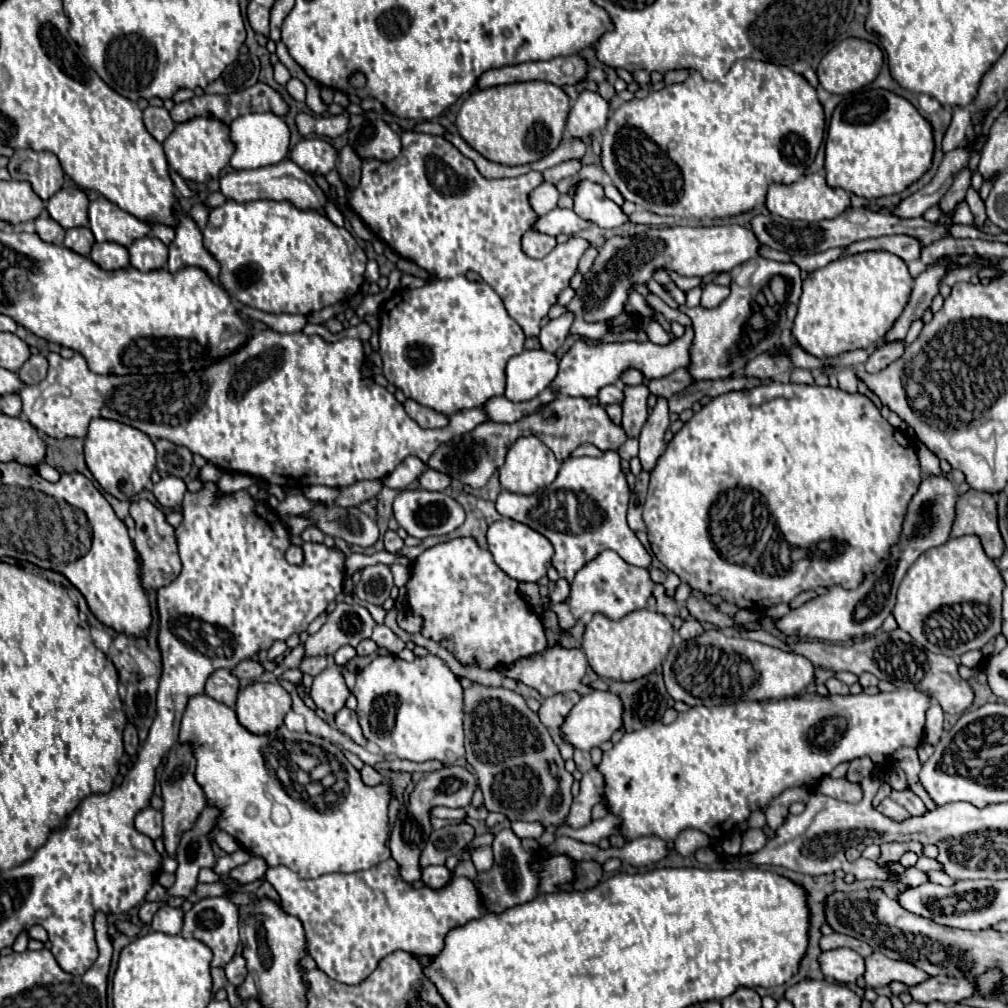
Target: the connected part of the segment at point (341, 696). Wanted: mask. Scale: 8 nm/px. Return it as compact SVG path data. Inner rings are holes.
M333 662L319 676L315 676L313 686L311 686L313 702L321 710L325 710L327 714L337 714L345 706L349 694L351 692L345 686L345 680L341 676L341 668Z

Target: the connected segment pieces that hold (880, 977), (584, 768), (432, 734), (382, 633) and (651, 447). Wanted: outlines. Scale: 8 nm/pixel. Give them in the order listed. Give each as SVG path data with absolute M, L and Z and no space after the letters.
M873 952L865 958L865 982L869 988L877 990L883 986L889 986L891 982L901 982L905 986L917 986L931 976L913 964L891 960L883 956L881 952Z
M577 750L575 756L573 756L575 764L577 764L577 770L579 772L589 772L593 768L591 764L591 758L589 758L589 752L583 752L583 750Z
M379 656L375 658L371 664L367 664L363 670L357 672L357 684L353 688L353 694L357 698L357 716L359 716L359 724L363 728L363 734L369 742L377 744L381 748L383 754L393 754L401 760L413 760L413 762L427 762L427 760L439 760L445 766L453 766L455 760L465 756L465 748L463 748L463 686L459 682L459 676L455 676L451 672L451 668L439 658L439 656L427 656L427 658L415 658L413 662L405 662L397 656Z
M377 624L377 626L373 628L373 636L371 636L371 638L377 642L379 648L387 648L387 650L391 650L393 654L401 652L401 650L407 646L393 630L387 628L385 624Z
M657 398L655 408L651 410L641 434L639 434L639 460L645 470L653 470L657 458L665 450L663 444L663 434L669 428L669 410L667 410L667 400Z

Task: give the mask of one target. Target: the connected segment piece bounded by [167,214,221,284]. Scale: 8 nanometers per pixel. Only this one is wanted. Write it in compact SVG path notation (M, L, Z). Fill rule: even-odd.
M185 214L181 216L181 224L175 232L175 240L169 244L169 272L177 272L185 266L197 266L203 268L217 284L221 266L203 246L203 234L197 222Z

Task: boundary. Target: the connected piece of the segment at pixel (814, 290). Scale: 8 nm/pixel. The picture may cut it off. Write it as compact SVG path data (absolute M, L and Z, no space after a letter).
M861 252L839 258L811 272L803 282L791 336L799 348L819 360L841 356L855 348L873 348L901 316L911 288L913 278L907 272L907 264L891 252Z

